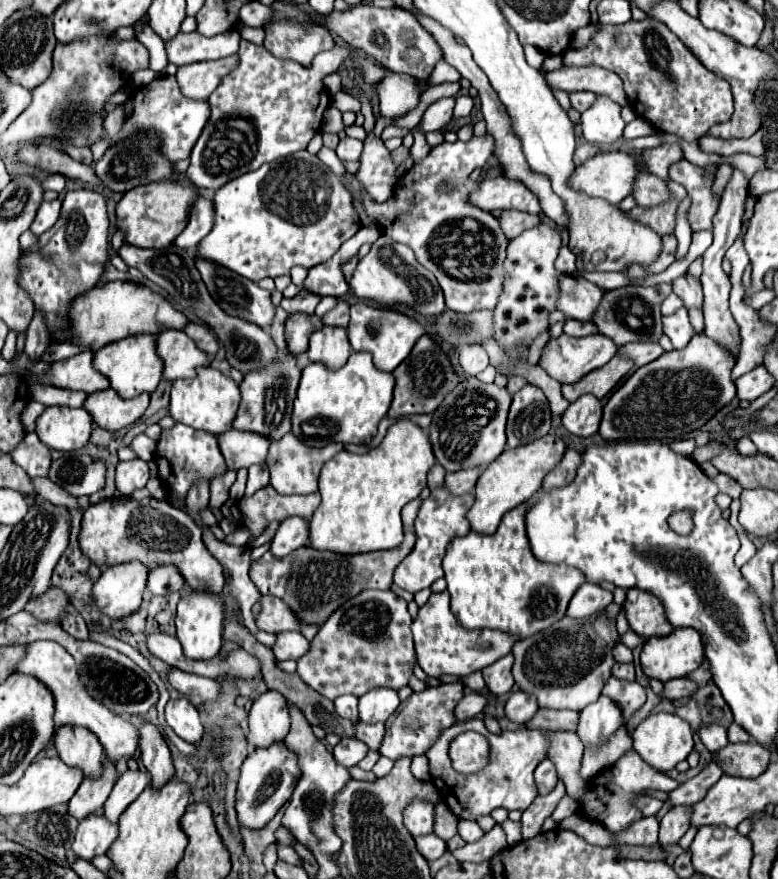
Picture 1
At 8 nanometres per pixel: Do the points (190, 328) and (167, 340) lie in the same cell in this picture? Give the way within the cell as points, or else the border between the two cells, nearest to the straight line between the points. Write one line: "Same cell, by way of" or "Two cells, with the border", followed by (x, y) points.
Two cells, with the border (183, 330), (192, 339), (192, 342), (195, 342), (195, 345), (201, 351), (204, 351), (208, 355), (208, 358), (210, 360)

